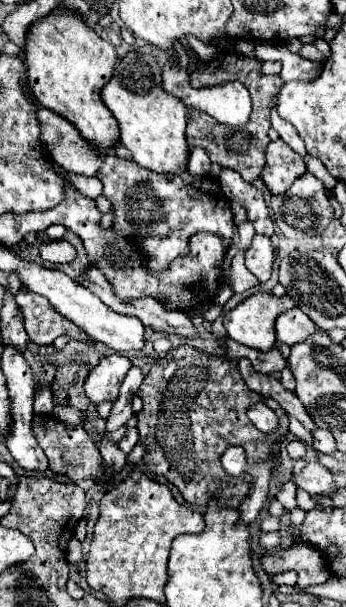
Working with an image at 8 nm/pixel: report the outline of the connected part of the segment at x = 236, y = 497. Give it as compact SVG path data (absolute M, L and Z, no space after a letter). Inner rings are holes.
M180 345L158 359L144 377L138 397L144 401L136 427L140 443L148 449L144 457L146 469L162 475L190 505L198 507L206 507L210 499L216 499L218 505L236 509L250 489L250 475L232 477L222 469L220 457L226 447L240 445L246 451L248 463L260 463L270 455L270 445L288 431L286 411L274 399L250 391L238 373L236 361L210 355L190 345ZM258 401L266 403L278 415L276 431L262 433L248 419L246 411ZM154 455L156 461L152 461Z

